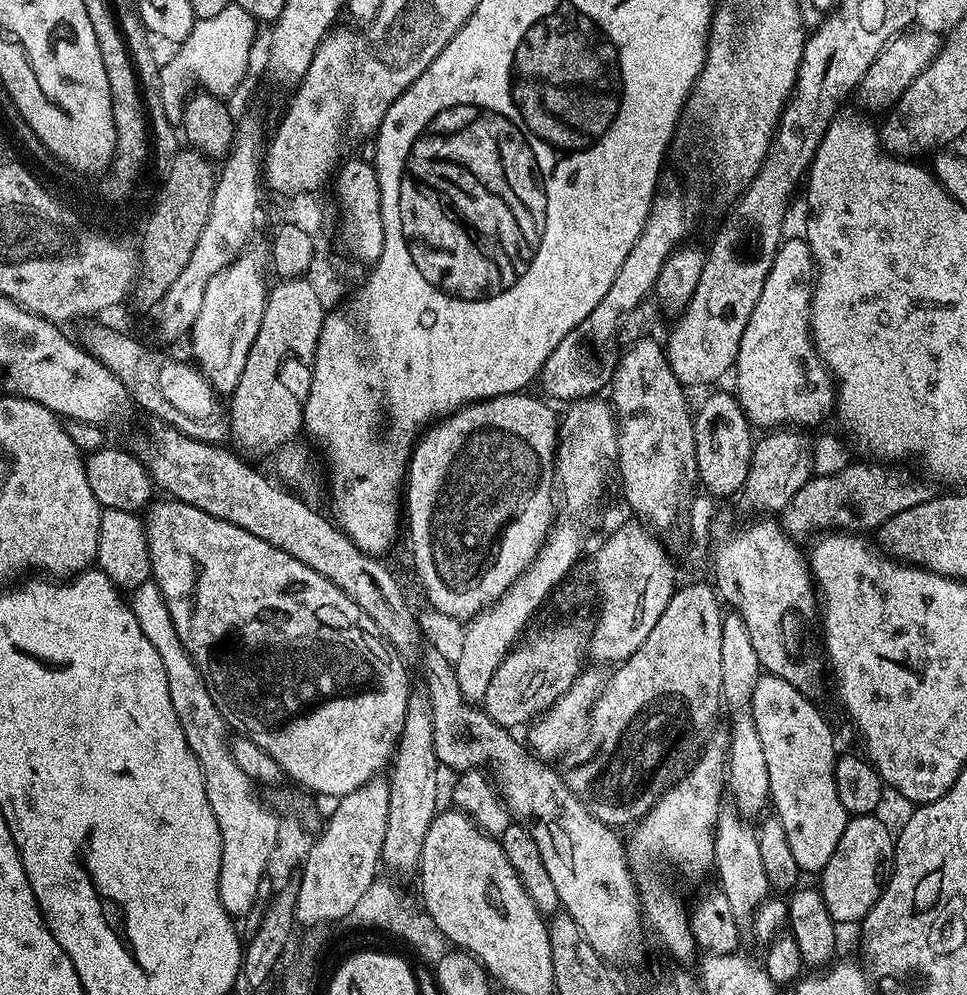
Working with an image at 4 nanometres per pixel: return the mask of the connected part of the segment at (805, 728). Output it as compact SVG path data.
M761 674L752 691L752 717L758 734L767 742L772 770L770 804L777 808L773 809L786 829L794 862L804 874L823 872L830 854L838 850L838 838L842 838L842 830L846 830L850 819L835 786L836 740L831 726L812 703L781 676Z

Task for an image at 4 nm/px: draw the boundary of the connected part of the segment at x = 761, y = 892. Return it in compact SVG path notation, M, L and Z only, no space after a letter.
M732 806L721 807L716 819L716 841L714 842L714 858L716 862L714 865L714 876L720 879L718 891L726 894L726 899L730 902L730 910L733 912L737 922L751 921L757 906L763 900L769 899L770 896L770 885L766 878L766 870L762 866L762 854L758 850L758 834L753 825L751 828L748 824L751 823L747 819L742 818L735 807Z

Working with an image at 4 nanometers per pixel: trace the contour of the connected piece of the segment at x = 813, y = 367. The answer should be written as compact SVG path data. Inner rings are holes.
M785 239L774 254L774 262L762 286L758 306L754 306L754 314L750 314L750 322L746 322L746 330L742 330L742 342L734 365L734 377L736 376L734 395L748 423L757 429L760 427L764 428L760 430L776 430L781 426L820 424L827 418L828 412L830 416L833 411L836 390L832 374L824 367L824 361L816 352L816 347L812 345L808 326L813 283L814 265L807 239Z

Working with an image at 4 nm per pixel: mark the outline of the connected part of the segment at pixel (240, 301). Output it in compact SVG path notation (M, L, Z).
M255 246L241 252L233 264L226 266L214 278L210 278L210 286L206 290L206 298L202 298L202 311L198 313L198 322L190 329L192 336L192 356L204 377L207 378L217 393L231 394L238 386L238 378L242 378L242 370L246 370L246 354L250 354L250 346L254 346L254 338L258 338L258 326L262 326L266 287L264 288L264 268L266 252Z

